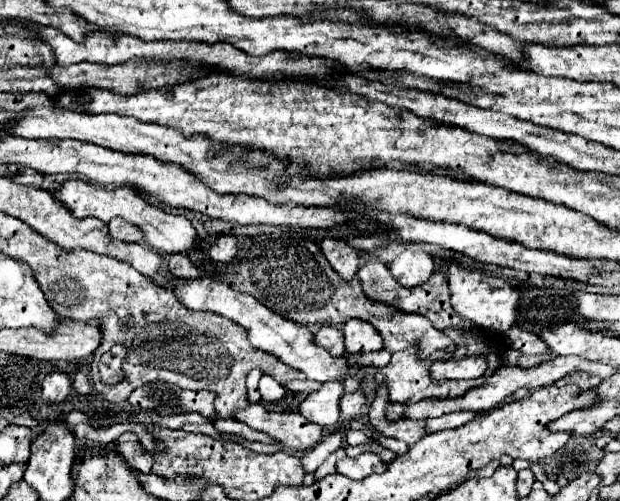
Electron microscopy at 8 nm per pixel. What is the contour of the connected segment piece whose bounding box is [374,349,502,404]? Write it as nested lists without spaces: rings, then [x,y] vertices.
[[[406,349],[406,351],[394,353],[392,359],[390,359],[390,363],[388,363],[386,367],[376,369],[374,381],[376,381],[378,385],[384,383],[384,385],[388,387],[389,397],[393,402],[413,404],[424,399],[430,399],[430,397],[434,397],[434,399],[436,399],[436,397],[460,397],[460,395],[464,395],[470,387],[482,385],[498,367],[502,366],[501,363],[498,365],[496,361],[490,361],[490,367],[488,367],[484,375],[482,375],[480,379],[476,379],[476,381],[438,381],[438,383],[436,383],[436,381],[430,377],[430,366],[432,363],[434,363],[434,361],[432,361],[432,354],[426,359],[418,359],[418,355],[416,355],[414,349]]]

